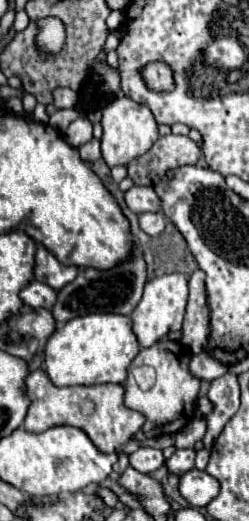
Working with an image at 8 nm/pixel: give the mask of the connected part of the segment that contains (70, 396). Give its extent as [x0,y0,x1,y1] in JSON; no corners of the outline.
[22,370,144,452]

